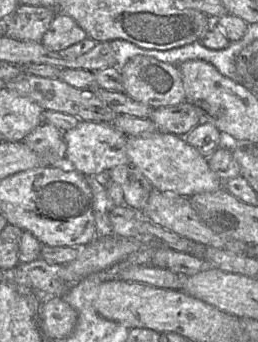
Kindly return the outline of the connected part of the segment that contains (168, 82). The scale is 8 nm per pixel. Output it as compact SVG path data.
M138 55L120 69L124 93L152 108L170 107L186 101L178 66Z

